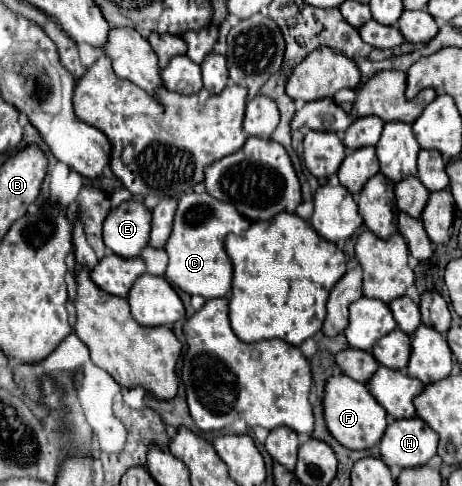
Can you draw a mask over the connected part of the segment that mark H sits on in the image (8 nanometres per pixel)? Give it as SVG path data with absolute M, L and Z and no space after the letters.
M392 419L382 443L380 453L388 467L418 467L426 465L436 455L438 435L420 419Z

